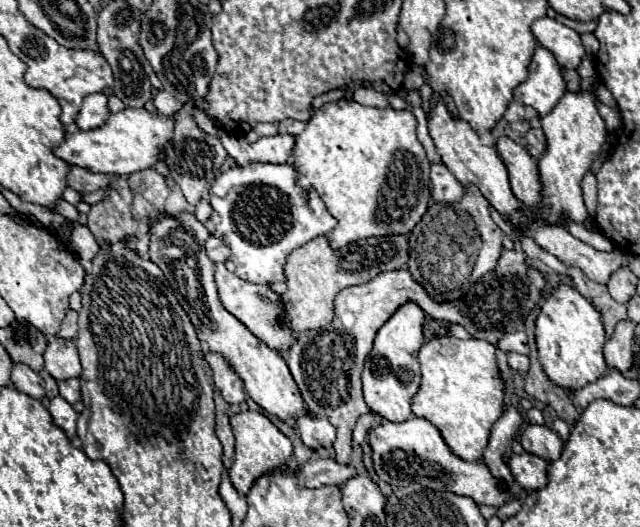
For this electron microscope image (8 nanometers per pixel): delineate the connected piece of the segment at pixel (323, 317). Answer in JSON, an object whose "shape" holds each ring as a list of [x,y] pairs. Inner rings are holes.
{"shape":[[[318,236],[308,244],[296,248],[286,262],[286,278],[288,292],[282,296],[284,300],[284,320],[290,322],[294,332],[304,330],[320,330],[334,318],[334,296],[356,284],[366,284],[382,272],[396,270],[400,258],[400,268],[408,262],[408,238],[406,236],[372,236],[360,242],[348,244],[346,248],[332,250],[328,246],[328,236]]]}

